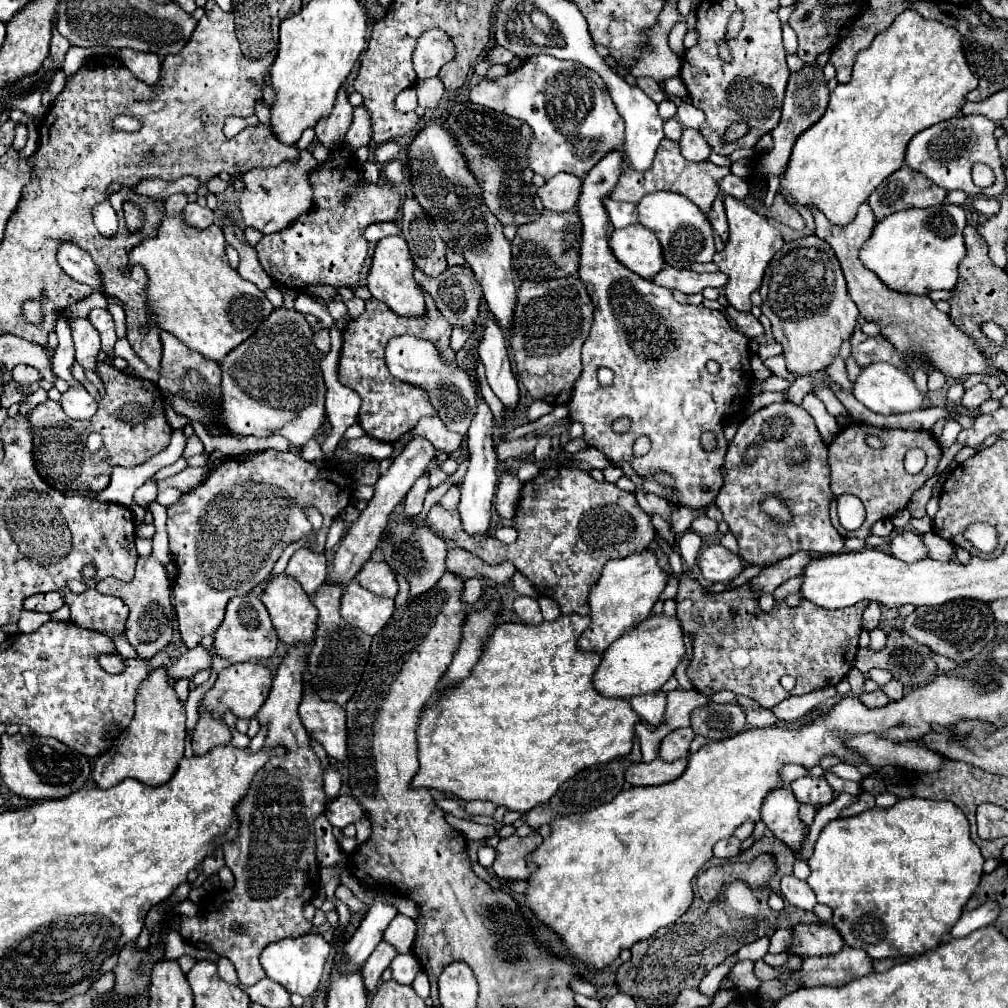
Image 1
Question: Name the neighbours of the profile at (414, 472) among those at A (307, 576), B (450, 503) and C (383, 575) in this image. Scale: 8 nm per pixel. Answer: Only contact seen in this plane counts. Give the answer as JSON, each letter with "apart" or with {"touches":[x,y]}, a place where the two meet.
{"A":{"touches":[327,574]},"B":"apart","C":{"touches":[361,567]}}

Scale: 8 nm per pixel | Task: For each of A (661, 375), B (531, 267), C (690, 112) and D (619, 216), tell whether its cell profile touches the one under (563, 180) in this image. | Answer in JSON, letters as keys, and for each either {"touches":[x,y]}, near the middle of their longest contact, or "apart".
{"A":{"touches":[580,194]},"B":{"touches":[559,211]},"C":"apart","D":"apart"}

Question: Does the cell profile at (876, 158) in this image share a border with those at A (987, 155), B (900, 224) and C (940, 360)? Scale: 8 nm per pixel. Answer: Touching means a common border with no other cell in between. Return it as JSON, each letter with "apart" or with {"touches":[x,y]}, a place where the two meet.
{"A":{"touches":[925,129]},"B":"apart","C":{"touches":[835,223]}}

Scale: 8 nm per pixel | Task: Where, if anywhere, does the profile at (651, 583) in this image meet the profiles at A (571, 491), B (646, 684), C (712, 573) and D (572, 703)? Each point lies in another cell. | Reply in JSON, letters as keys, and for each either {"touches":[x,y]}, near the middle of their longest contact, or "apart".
{"A":{"touches":[602,570]},"B":{"touches":[624,633]},"C":"apart","D":{"touches":[580,636]}}

